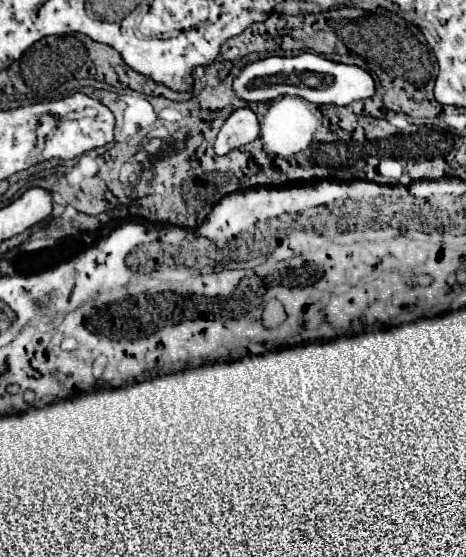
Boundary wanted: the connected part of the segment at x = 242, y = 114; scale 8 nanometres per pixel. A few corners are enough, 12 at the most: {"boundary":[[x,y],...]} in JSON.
{"boundary":[[237,109],[223,123],[215,153],[225,155],[255,141],[257,115]]}

